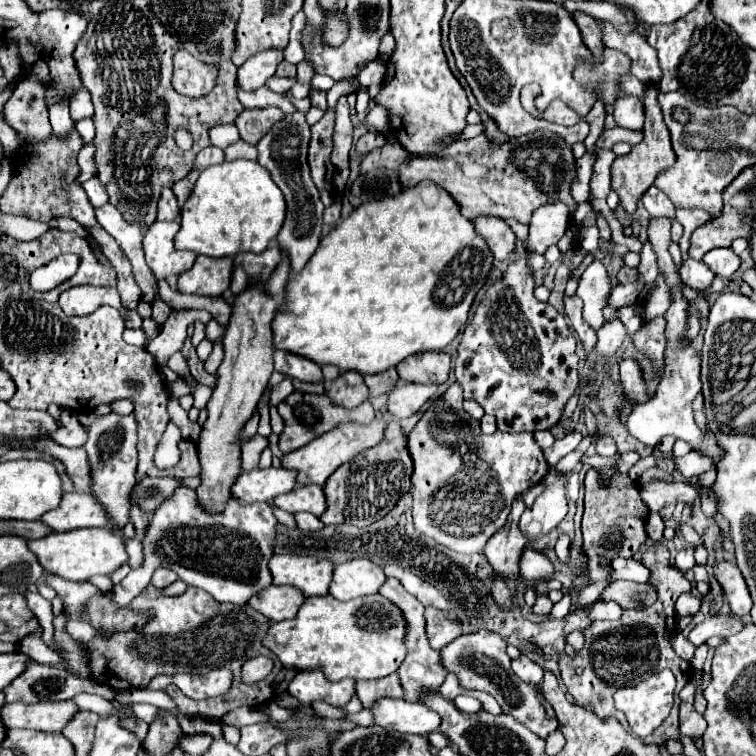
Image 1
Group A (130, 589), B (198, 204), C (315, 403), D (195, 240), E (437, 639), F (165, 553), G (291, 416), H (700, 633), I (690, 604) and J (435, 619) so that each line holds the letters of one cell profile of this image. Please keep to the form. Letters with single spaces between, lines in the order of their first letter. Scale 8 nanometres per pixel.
A F
B D
C G
E J
H
I

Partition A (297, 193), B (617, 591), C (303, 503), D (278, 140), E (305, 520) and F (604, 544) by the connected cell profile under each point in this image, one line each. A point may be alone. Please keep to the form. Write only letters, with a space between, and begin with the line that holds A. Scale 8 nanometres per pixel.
A D
B
C
E
F

